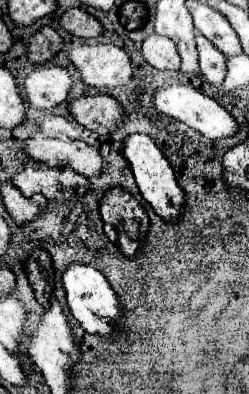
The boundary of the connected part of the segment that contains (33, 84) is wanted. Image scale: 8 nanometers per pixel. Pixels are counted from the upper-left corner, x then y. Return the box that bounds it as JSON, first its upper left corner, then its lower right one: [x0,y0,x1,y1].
[24,66,72,108]

